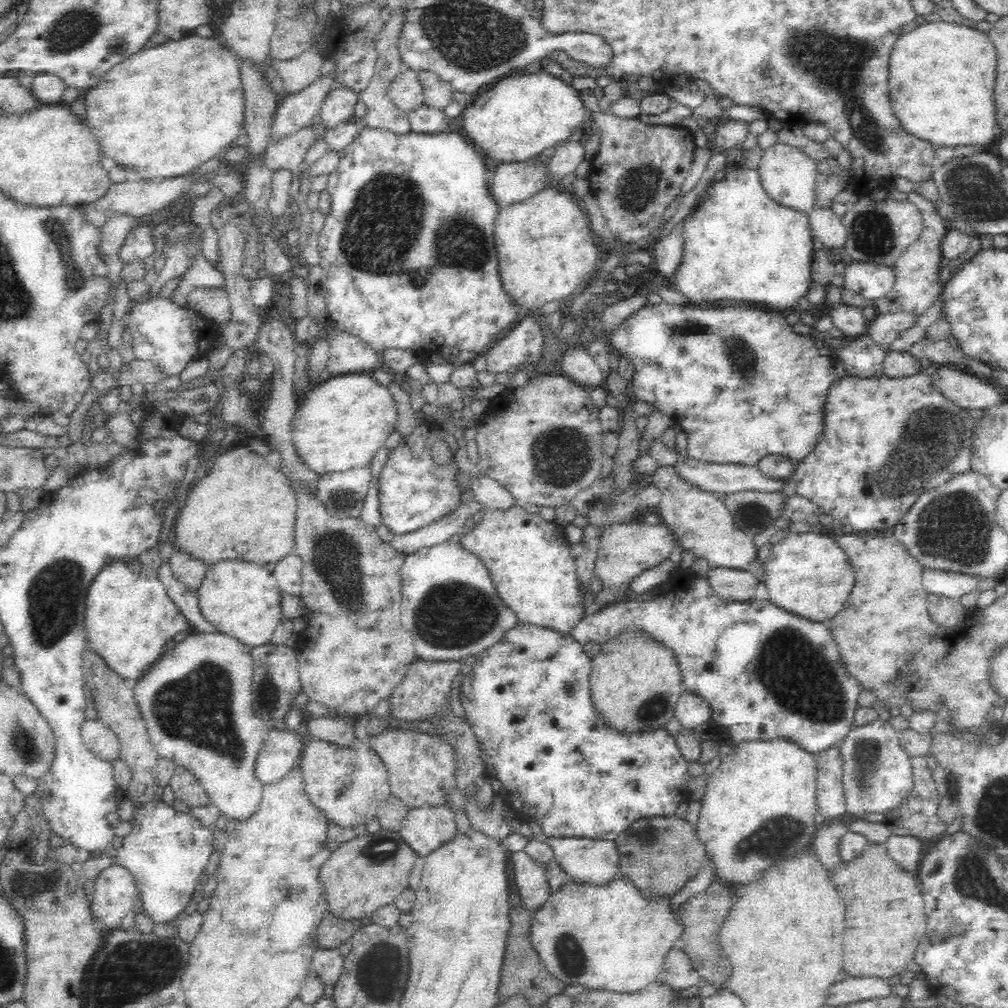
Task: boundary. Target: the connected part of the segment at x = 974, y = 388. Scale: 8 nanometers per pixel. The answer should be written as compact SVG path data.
M954 365L933 366L928 371L932 386L946 400L963 409L981 409L1002 401L1000 391L969 369Z

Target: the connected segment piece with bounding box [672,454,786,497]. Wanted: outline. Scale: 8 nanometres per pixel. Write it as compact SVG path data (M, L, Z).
M681 455L672 464L672 469L676 471L682 480L688 482L692 487L705 491L706 493L714 493L719 497L726 494L742 492L744 490L758 490L761 492L778 492L782 491L786 480L766 477L759 470L758 466L739 466L726 465L720 463L708 463L692 458L690 455Z

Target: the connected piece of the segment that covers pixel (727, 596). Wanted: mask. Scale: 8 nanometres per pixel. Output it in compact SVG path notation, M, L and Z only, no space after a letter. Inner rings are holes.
M717 566L710 567L705 579L720 599L734 602L746 602L754 598L758 584L746 570Z

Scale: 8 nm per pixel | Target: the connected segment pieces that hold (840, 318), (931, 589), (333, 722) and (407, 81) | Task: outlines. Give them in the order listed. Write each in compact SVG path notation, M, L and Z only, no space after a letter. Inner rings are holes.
M840 302L830 308L828 315L832 318L834 333L845 340L867 334L864 314L857 306Z
M924 569L922 584L927 593L961 598L961 596L975 590L977 580L974 575L952 570Z
M314 717L307 722L308 734L312 739L350 746L356 739L351 721L341 717Z
M412 69L399 72L388 85L387 97L407 114L424 105L423 88L417 72Z

